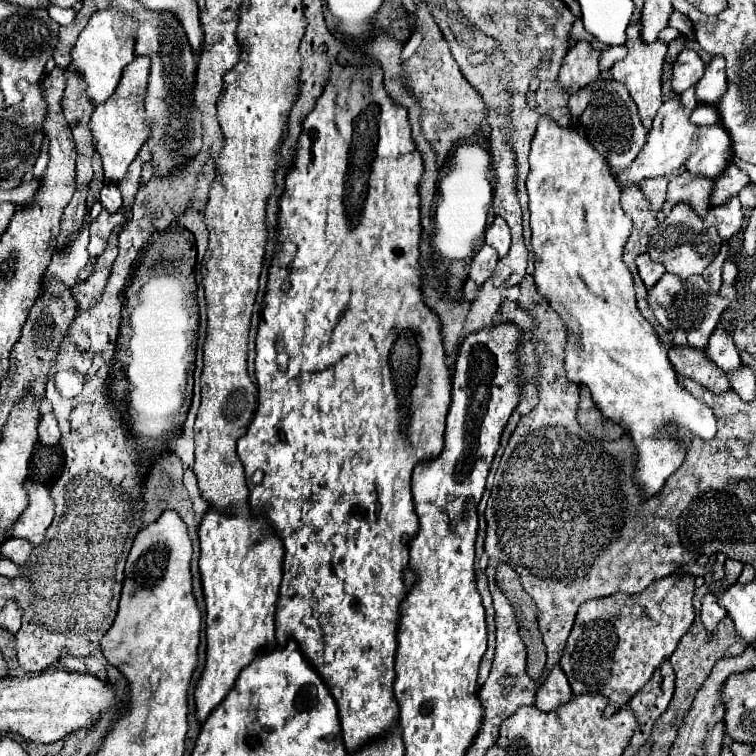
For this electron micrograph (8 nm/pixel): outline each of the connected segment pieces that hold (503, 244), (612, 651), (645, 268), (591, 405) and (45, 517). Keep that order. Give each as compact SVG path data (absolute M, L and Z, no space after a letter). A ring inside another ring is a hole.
M496 217L484 233L484 243L492 245L498 251L498 257L506 257L510 249L510 229L502 217Z
M676 571L664 579L654 581L646 591L638 595L612 593L612 595L582 603L576 615L574 629L568 637L566 649L560 659L560 667L566 673L574 695L598 693L608 697L608 707L604 709L606 717L614 715L624 705L628 705L630 697L634 697L634 693L638 693L650 681L652 673L676 651L678 641L692 625L694 621L692 595L694 595L694 577L688 573Z
M642 253L638 259L636 259L636 265L638 265L638 273L646 285L646 289L650 289L652 285L658 283L658 279L666 273L664 265L660 261L652 261L648 253Z
M580 387L580 409L578 409L578 421L580 425L598 439L610 439L610 431L614 433L612 439L620 437L624 433L624 429L612 421L608 421L600 409L596 407L596 403L592 401L592 395L586 387Z
M26 481L24 489L28 491L28 507L10 527L10 535L26 539L32 545L40 545L44 541L44 531L54 517L54 501L48 487L36 481Z

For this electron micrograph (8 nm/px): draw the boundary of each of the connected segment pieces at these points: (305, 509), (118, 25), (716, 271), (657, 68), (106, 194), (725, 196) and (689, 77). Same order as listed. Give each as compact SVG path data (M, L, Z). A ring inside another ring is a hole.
M332 63L330 79L318 97L314 109L302 119L302 133L298 137L296 155L292 167L286 171L286 187L278 205L278 241L272 267L268 273L268 291L264 295L264 311L256 337L256 379L258 379L258 409L248 427L248 433L238 439L238 457L244 463L246 479L250 487L250 507L256 515L264 513L282 537L286 547L284 577L280 585L280 597L276 603L276 639L282 647L288 639L294 639L312 667L328 685L336 699L342 723L342 735L348 753L366 745L368 741L384 735L398 721L398 703L394 697L394 657L396 657L396 629L400 617L400 603L416 581L416 575L408 567L410 539L418 531L418 517L410 493L412 469L418 461L440 455L444 445L444 423L450 405L450 363L446 359L442 343L442 323L438 315L422 299L422 267L420 267L420 195L418 185L424 173L422 155L410 135L408 109L394 103L384 89L384 75L378 63L356 67ZM276 341L282 341L290 357L284 371L278 369ZM256 471L264 473L260 485L252 483Z
M116 9L96 11L76 39L72 67L86 83L86 95L94 105L104 103L116 89L122 69L134 59L134 23Z
M722 241L722 247L720 247L720 253L714 257L714 261L704 269L704 277L706 277L706 281L710 283L710 287L712 287L712 291L718 291L720 289L720 285L722 285L722 265L724 265L724 261L726 261L726 257L728 257L728 241Z
M640 23L630 25L630 29L626 33L628 33L628 39L626 39L628 55L626 55L626 59L612 65L610 75L614 81L622 81L626 85L626 89L630 91L630 97L638 105L640 117L646 125L646 121L654 119L658 107L662 105L662 63L666 57L666 41L656 39L654 43L644 43L640 37Z
M104 183L102 191L100 191L100 203L110 213L116 213L122 207L122 195L120 195L120 189L116 187L116 183Z
M734 163L726 167L726 173L722 177L714 179L714 191L712 191L712 205L722 205L722 201L728 201L730 197L738 195L742 187L750 183L748 175L740 171Z
M684 49L672 69L672 89L684 93L688 87L696 85L704 75L704 61L692 49Z

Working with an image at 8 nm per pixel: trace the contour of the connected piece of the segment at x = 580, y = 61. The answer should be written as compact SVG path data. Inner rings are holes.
M588 41L574 43L568 55L564 57L564 65L560 69L560 85L574 93L588 85L590 81L594 81L594 77L598 77L600 73L598 57L600 51L592 49Z

